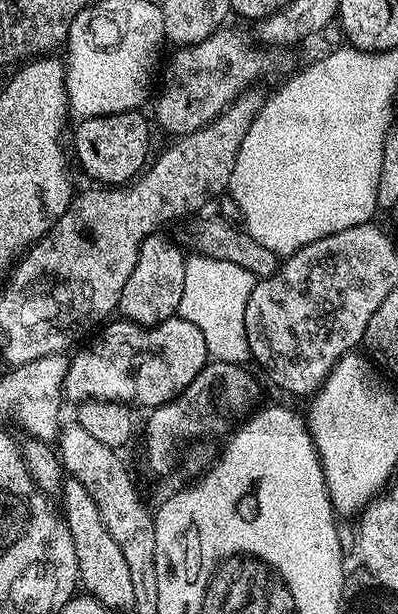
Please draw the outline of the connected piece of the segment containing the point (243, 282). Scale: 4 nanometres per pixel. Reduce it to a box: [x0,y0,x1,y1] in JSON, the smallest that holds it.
[178,255,257,365]

